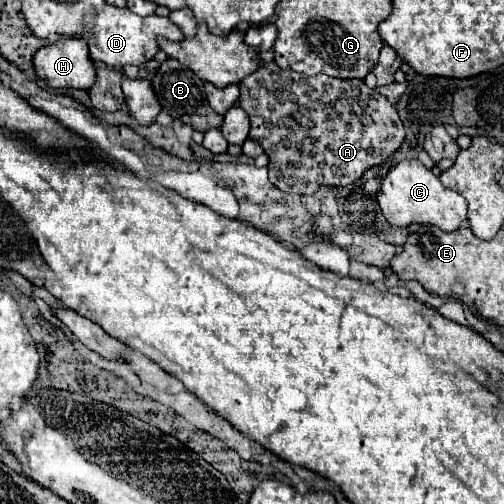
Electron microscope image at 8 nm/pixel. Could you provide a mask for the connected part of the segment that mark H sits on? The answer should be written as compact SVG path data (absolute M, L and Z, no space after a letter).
M67 39L57 45L47 45L37 51L33 57L35 73L39 79L49 83L51 87L73 87L73 89L89 89L95 79L95 65L89 59L89 47L85 47L83 39Z

